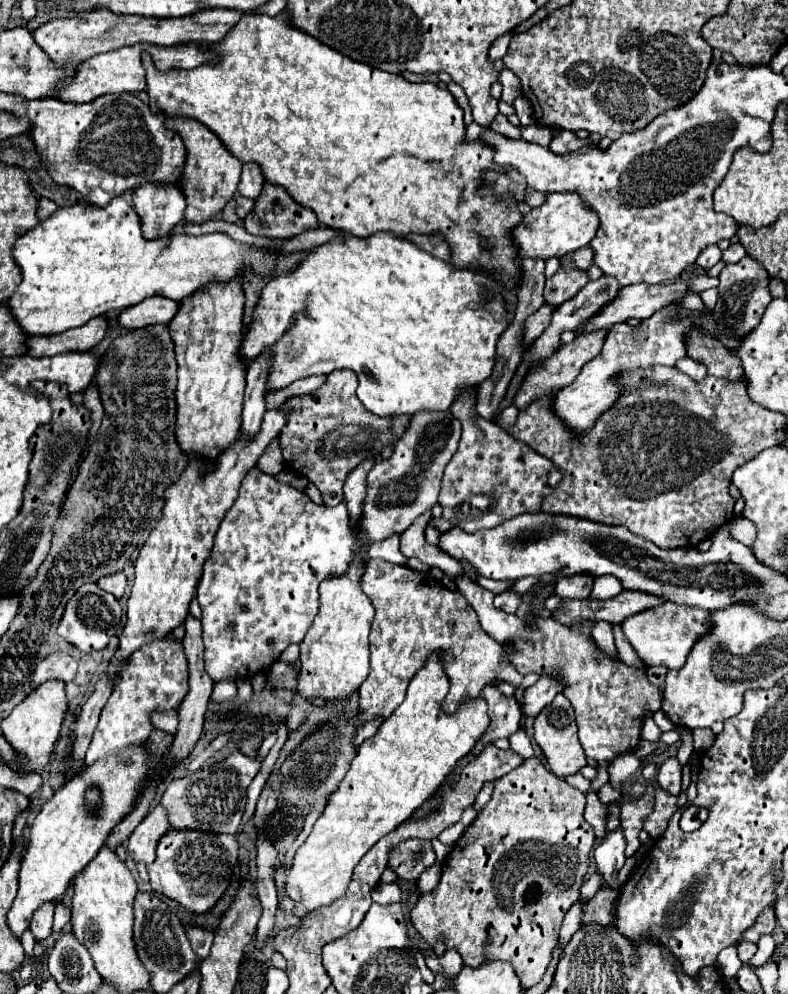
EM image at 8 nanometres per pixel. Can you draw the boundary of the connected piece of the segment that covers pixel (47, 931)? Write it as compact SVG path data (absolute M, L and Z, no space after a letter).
M44 902L40 910L36 910L32 922L30 922L30 932L34 934L36 940L44 940L52 934L52 920L54 920L54 906L56 902Z

